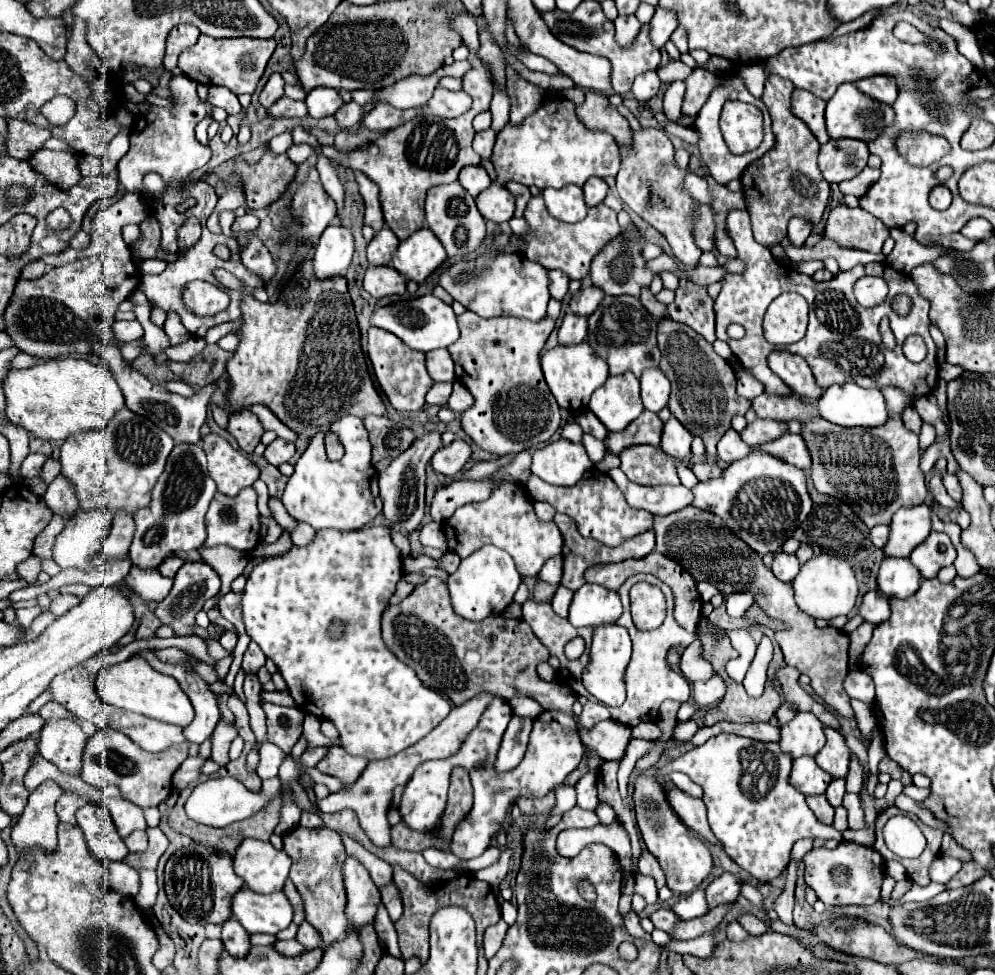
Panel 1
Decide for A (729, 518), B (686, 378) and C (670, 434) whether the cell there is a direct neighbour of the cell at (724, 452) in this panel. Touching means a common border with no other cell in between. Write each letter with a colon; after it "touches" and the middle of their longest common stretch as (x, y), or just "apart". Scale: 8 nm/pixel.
A: touches (739, 459)
B: touches (719, 440)
C: apart

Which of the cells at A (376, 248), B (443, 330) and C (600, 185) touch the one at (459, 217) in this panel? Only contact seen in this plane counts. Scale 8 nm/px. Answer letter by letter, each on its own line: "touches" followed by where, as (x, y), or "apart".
A: apart
B: apart
C: apart

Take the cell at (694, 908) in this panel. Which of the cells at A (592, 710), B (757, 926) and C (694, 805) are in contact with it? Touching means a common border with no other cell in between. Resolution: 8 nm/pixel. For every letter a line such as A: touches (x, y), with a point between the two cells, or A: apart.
A: apart
B: apart
C: apart

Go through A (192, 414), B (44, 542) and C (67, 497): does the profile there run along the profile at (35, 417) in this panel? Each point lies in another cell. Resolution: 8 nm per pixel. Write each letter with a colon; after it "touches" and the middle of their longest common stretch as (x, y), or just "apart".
A: touches (115, 382)
B: apart
C: apart

